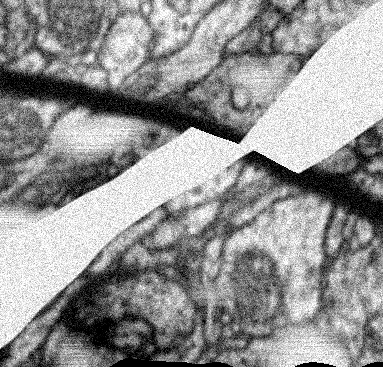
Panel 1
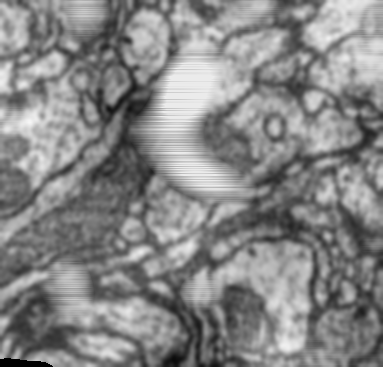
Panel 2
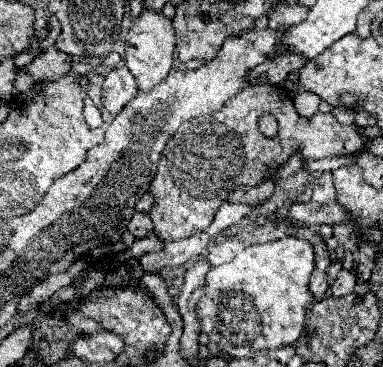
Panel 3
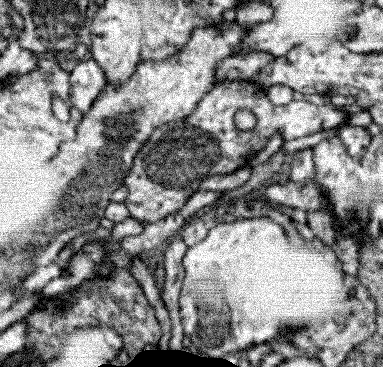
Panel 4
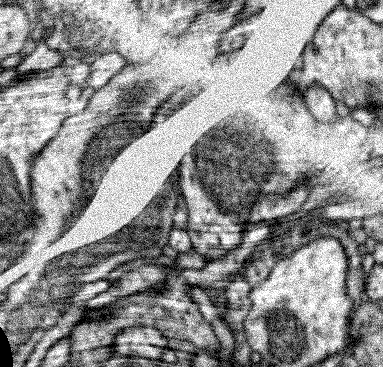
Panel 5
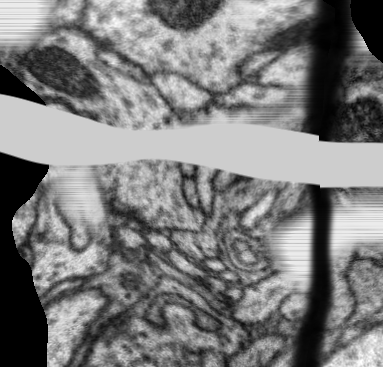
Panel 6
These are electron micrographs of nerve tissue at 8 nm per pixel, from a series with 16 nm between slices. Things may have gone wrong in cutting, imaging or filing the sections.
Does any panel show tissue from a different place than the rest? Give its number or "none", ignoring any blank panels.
6

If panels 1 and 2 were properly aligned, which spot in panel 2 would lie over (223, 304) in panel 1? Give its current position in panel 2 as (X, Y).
(217, 331)

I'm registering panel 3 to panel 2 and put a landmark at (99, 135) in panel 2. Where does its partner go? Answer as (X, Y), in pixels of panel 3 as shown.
(101, 139)

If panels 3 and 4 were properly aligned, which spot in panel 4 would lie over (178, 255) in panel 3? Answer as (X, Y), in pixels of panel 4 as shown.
(156, 237)

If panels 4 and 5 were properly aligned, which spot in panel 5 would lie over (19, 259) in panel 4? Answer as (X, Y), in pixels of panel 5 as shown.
(61, 279)

